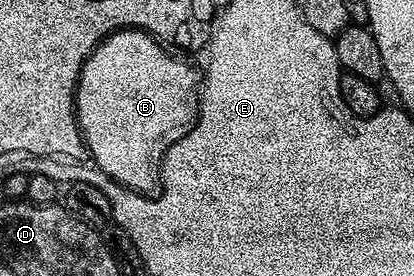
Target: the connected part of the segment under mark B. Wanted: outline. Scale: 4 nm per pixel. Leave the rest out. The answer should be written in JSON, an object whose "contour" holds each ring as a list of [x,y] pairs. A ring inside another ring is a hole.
{"contour":[[[116,30],[115,33],[109,34],[96,46],[95,51],[88,57],[87,62],[83,65],[80,73],[79,83],[76,89],[76,120],[80,123],[80,133],[84,137],[87,156],[90,158],[91,164],[97,165],[106,175],[110,175],[112,181],[116,181],[116,175],[126,175],[122,169],[124,167],[136,167],[136,157],[138,155],[152,155],[152,157],[164,157],[162,155],[162,137],[176,137],[181,140],[180,133],[185,133],[184,129],[188,129],[188,125],[198,119],[200,114],[200,90],[198,88],[198,80],[188,73],[188,69],[184,69],[184,59],[179,56],[171,57],[169,50],[162,46],[152,36],[147,33],[134,33],[131,30]],[[184,93],[188,93],[188,97],[192,97],[190,101],[180,101],[180,97],[184,97]]]}

